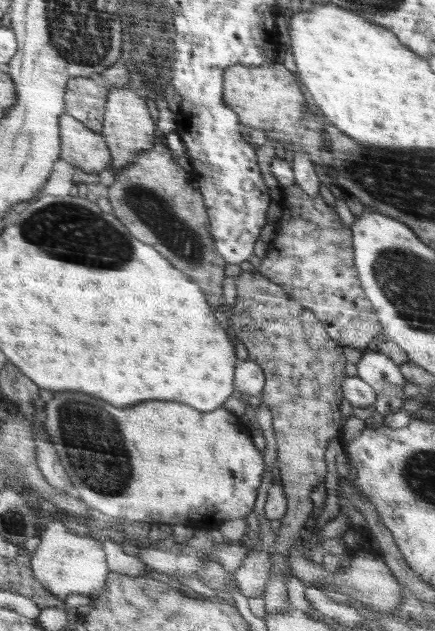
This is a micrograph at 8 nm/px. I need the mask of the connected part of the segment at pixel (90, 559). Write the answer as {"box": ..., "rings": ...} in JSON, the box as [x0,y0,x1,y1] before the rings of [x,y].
{"box":[33,522,109,600],"rings":[[[53,522],[44,528],[39,537],[40,543],[33,554],[34,576],[50,595],[65,600],[72,594],[90,596],[95,590],[103,588],[109,570],[102,544],[93,534],[74,534],[64,524]]]}

